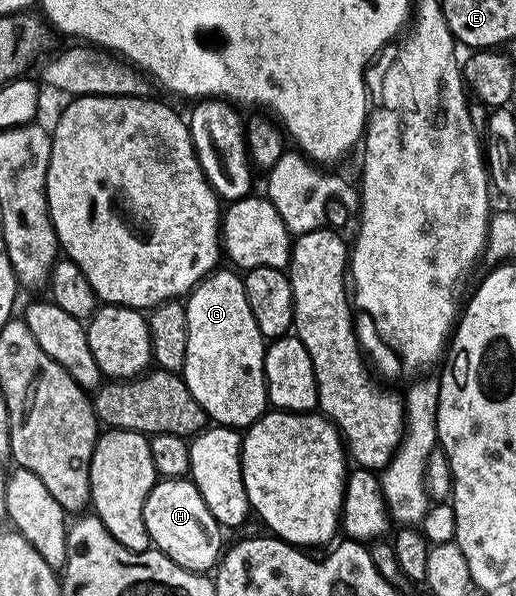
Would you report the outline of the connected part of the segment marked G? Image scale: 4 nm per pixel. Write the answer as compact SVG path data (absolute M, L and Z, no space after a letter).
M223 269L208 274L186 295L189 348L185 348L181 373L193 400L201 404L212 423L246 428L269 410L265 380L268 343L253 320L242 277L234 269Z

